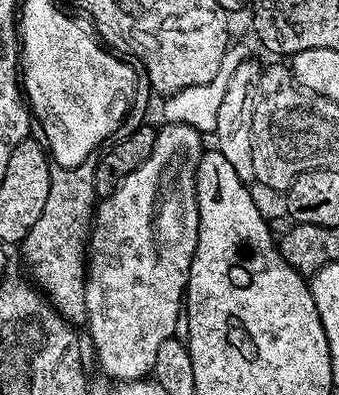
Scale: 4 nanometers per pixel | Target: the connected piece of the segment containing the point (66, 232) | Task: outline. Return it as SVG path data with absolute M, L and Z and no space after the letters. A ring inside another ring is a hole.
M53 165L50 176L50 196L46 196L46 204L42 208L42 216L34 223L34 228L25 236L22 243L24 258L32 275L31 279L47 296L49 302L59 314L74 326L83 325L87 321L85 280L87 278L87 245L92 232L93 222L84 222L86 218L86 194L80 192L80 169L62 168Z

